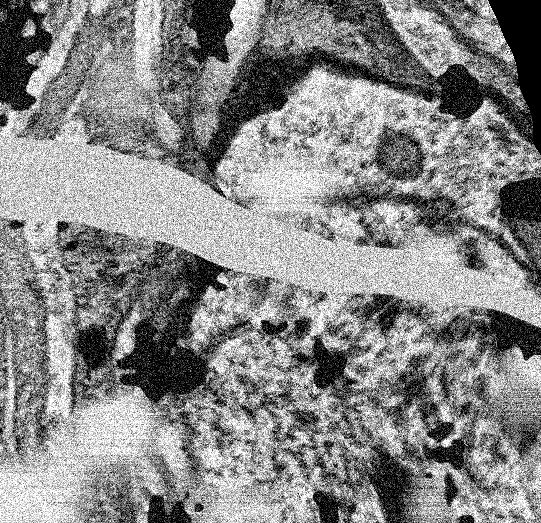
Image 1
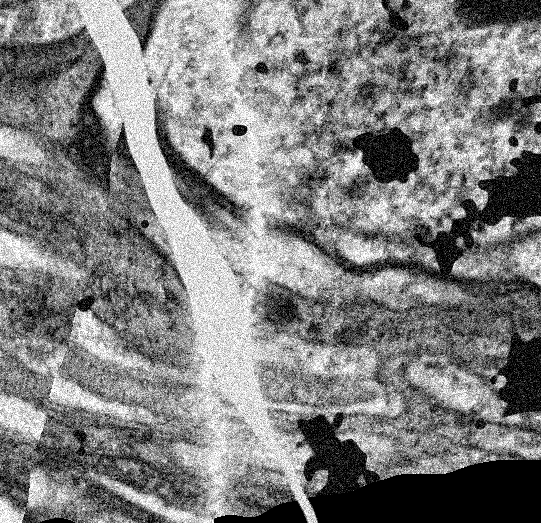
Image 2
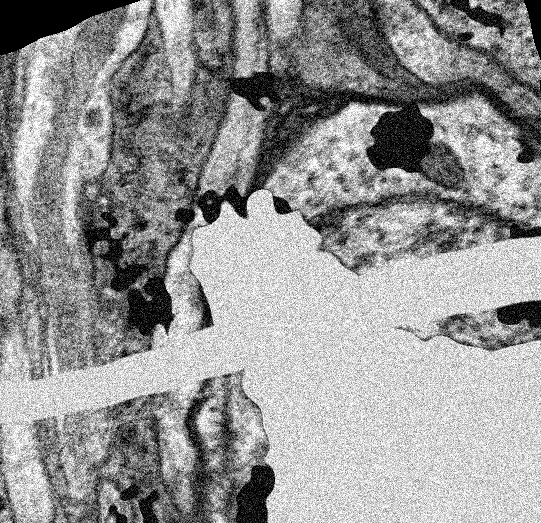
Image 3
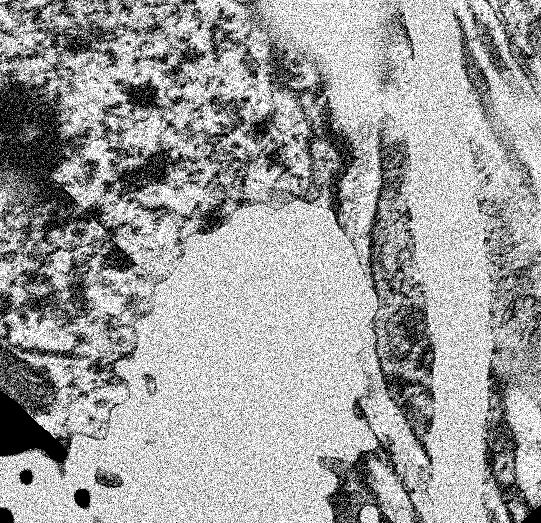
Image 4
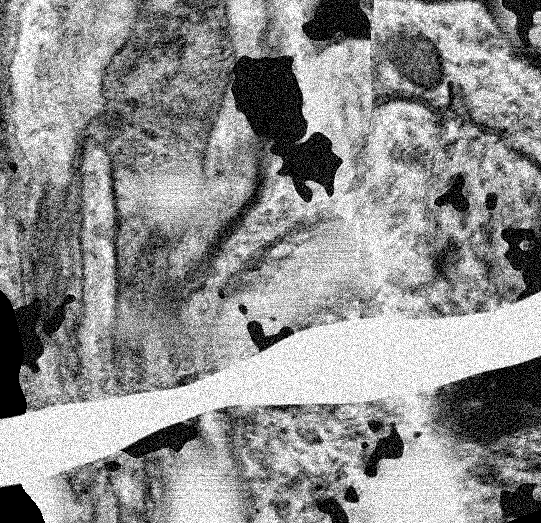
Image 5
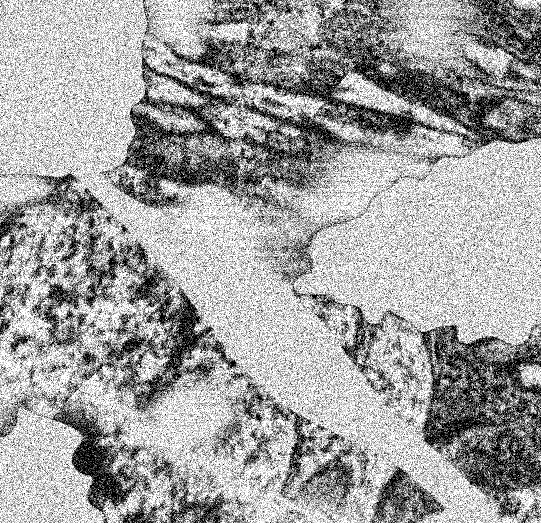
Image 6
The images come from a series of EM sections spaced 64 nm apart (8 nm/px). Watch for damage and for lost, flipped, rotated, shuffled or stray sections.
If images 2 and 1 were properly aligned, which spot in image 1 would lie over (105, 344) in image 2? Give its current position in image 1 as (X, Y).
(37, 236)

